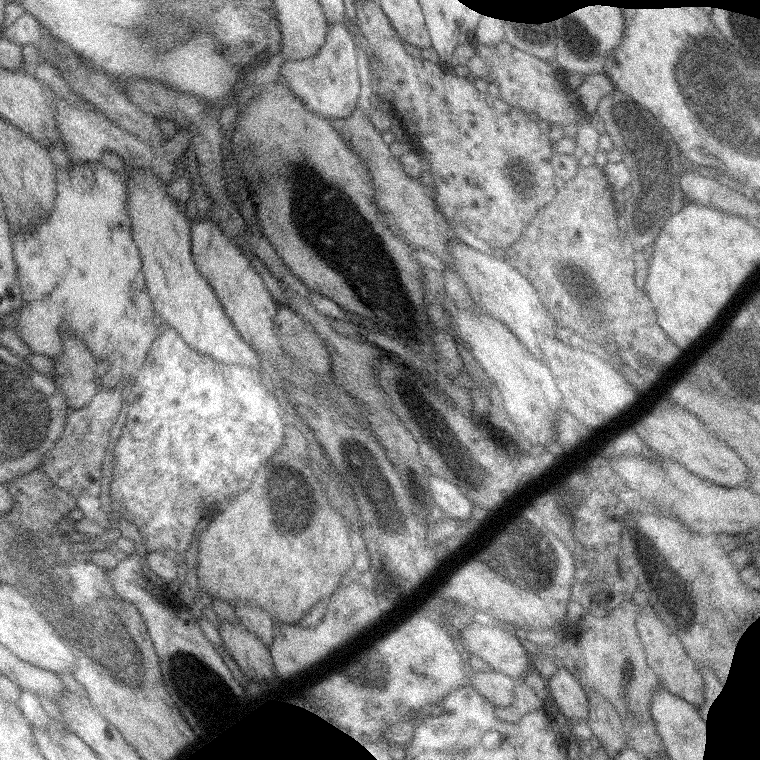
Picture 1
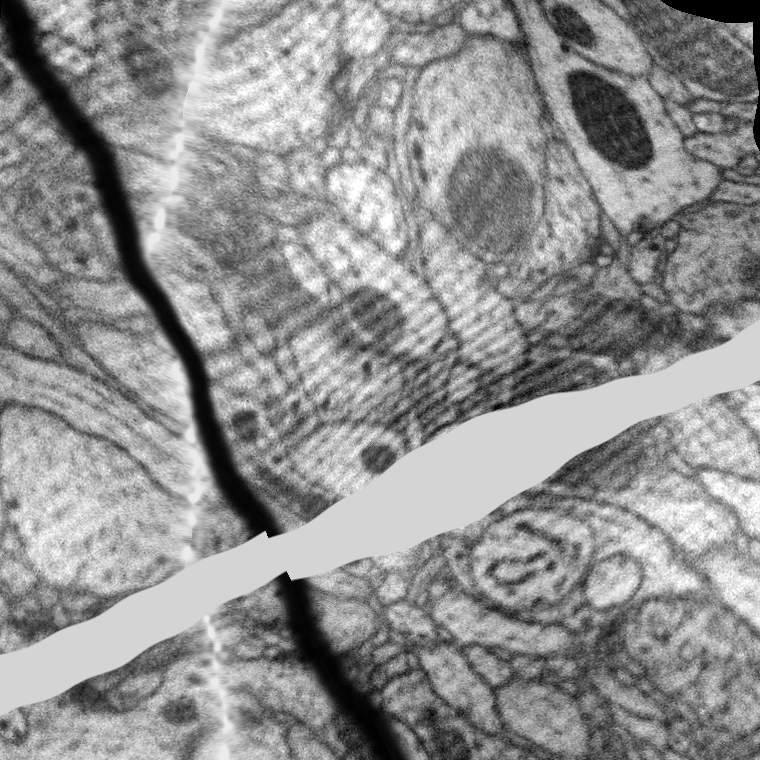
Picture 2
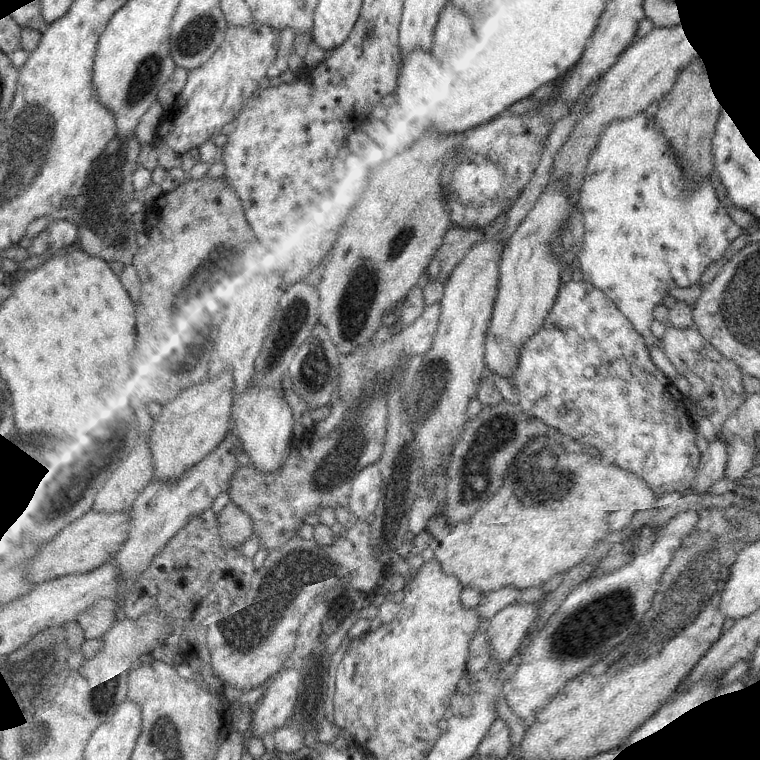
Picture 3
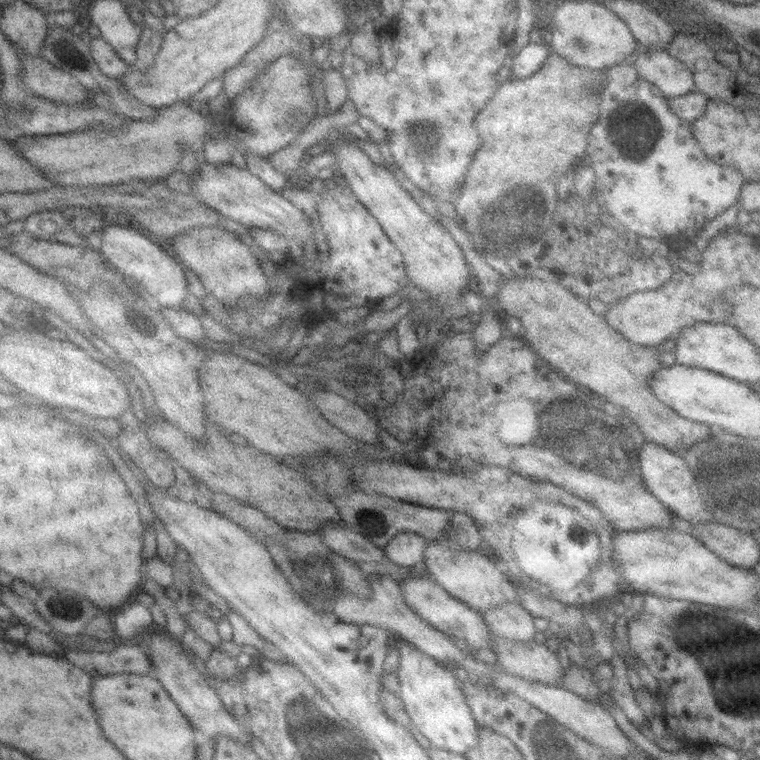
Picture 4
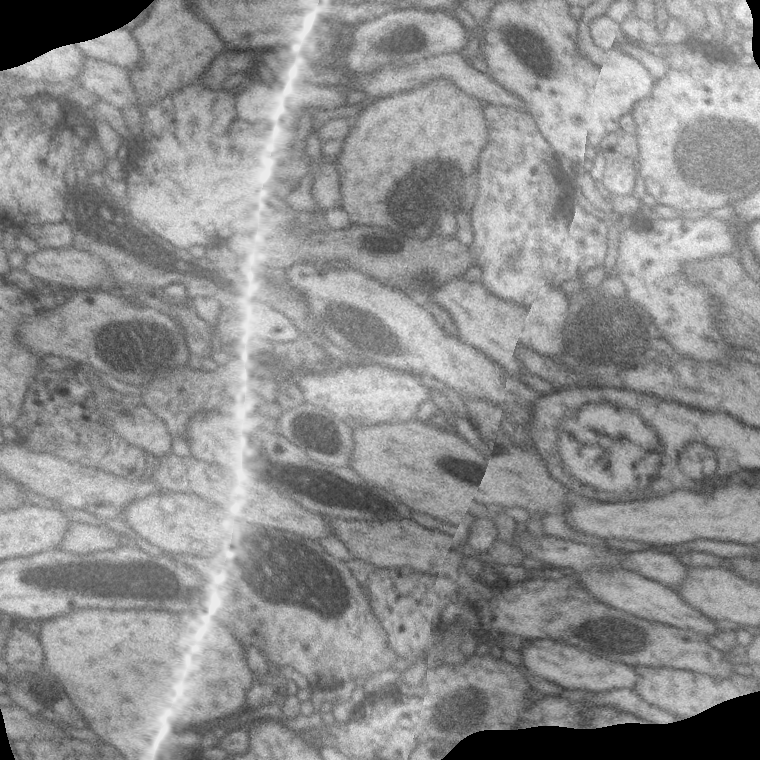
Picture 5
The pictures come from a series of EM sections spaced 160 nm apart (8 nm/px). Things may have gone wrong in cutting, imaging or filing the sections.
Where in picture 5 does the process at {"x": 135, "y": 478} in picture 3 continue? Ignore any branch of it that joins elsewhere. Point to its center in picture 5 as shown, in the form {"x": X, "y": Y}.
{"x": 81, "y": 537}

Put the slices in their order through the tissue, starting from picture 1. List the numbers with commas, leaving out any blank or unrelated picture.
1, 3, 5, 2, 4

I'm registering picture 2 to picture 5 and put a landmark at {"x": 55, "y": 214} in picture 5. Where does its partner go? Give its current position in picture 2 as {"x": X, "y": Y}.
{"x": 99, "y": 48}

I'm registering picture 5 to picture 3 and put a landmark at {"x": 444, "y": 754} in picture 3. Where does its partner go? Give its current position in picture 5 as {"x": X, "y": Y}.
{"x": 202, "y": 81}

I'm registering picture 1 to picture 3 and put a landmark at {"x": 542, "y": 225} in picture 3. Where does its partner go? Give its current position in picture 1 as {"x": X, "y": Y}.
{"x": 185, "y": 267}

